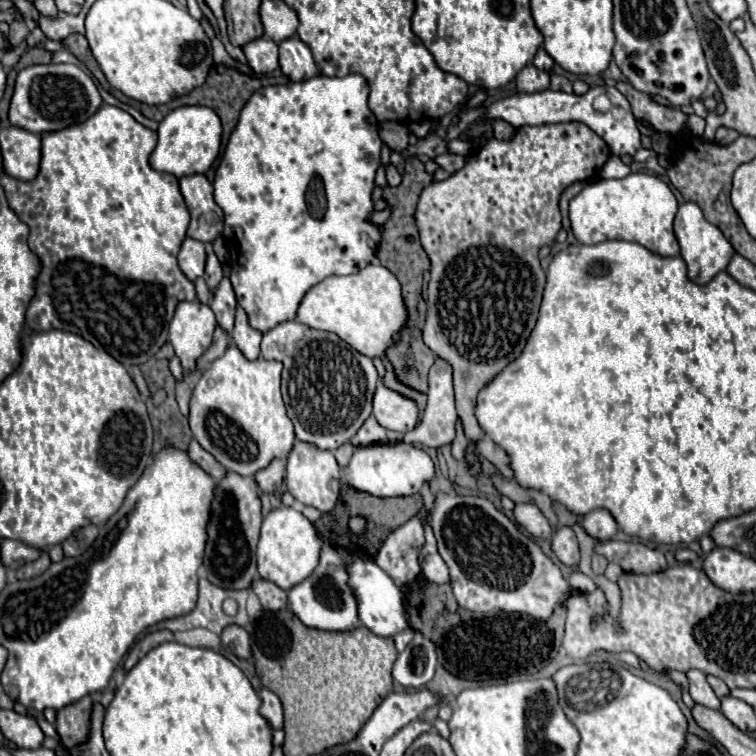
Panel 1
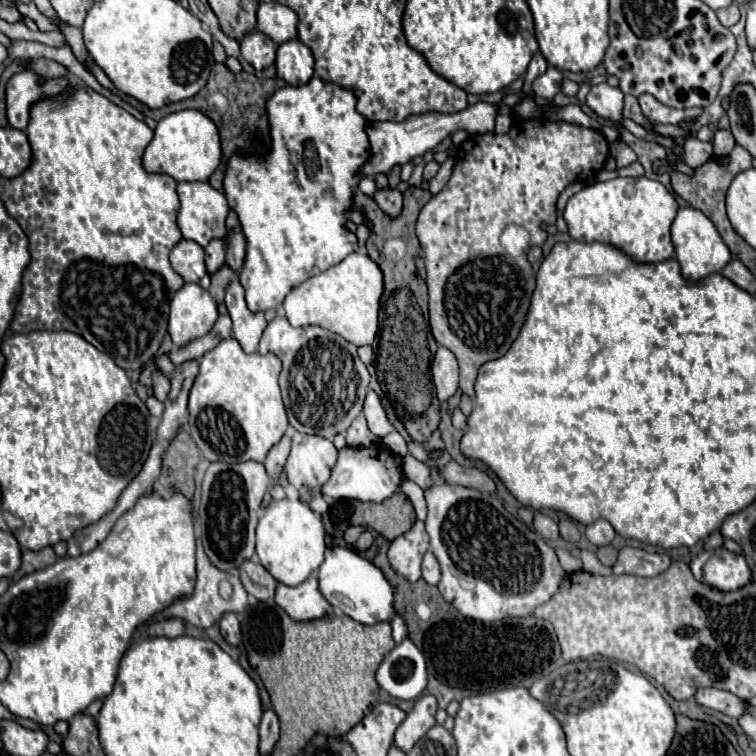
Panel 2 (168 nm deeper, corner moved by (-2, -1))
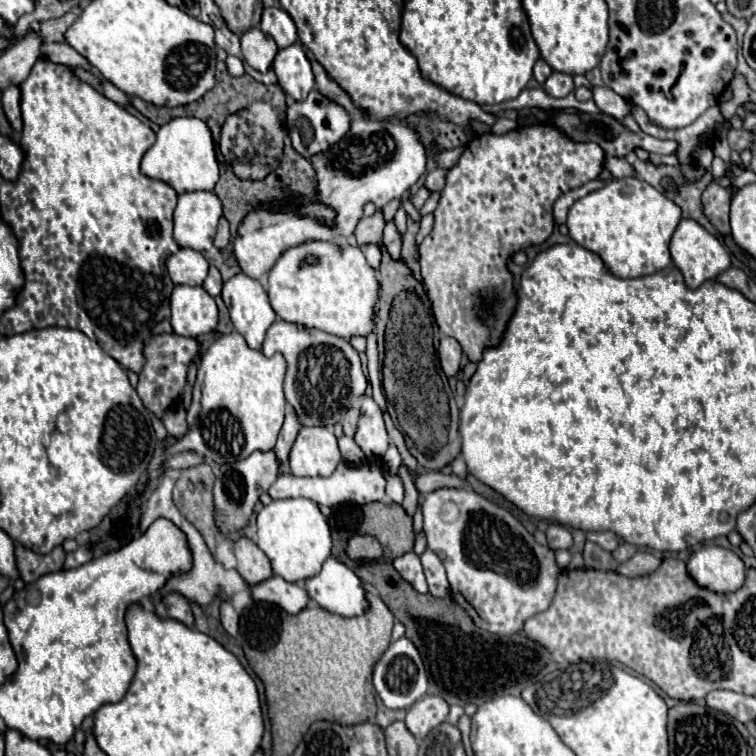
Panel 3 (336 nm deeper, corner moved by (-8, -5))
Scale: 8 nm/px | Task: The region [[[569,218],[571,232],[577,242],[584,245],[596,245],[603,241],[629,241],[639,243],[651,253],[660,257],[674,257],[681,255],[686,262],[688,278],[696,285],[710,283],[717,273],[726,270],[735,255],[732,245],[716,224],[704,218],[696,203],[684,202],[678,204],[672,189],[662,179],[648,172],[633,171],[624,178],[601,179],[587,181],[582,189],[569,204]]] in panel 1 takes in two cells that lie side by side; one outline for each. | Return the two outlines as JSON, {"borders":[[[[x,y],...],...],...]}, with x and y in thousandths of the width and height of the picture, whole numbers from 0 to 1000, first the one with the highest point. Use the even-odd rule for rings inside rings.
{"borders":[[[[837,226],[833,231],[828,231],[825,235],[811,235],[811,237],[795,237],[795,238],[780,238],[776,239],[775,246],[770,250],[753,270],[753,288],[755,295],[755,307],[759,308],[759,313],[762,313],[763,320],[767,320],[772,324],[788,324],[791,321],[796,321],[798,319],[832,319],[835,321],[845,321],[853,329],[857,329],[861,335],[865,335],[873,340],[892,340],[899,336],[899,323],[894,316],[890,294],[894,287],[894,282],[897,280],[898,270],[892,261],[892,255],[889,255],[889,250],[884,246],[876,237],[865,230],[857,228],[843,228]]],[[[905,267],[898,271],[897,280],[890,294],[890,303],[899,323],[899,336],[907,347],[910,368],[921,377],[939,374],[948,361],[960,357],[963,349],[972,337],[968,324],[947,296],[939,295],[931,288],[929,279],[921,269]]]]}

